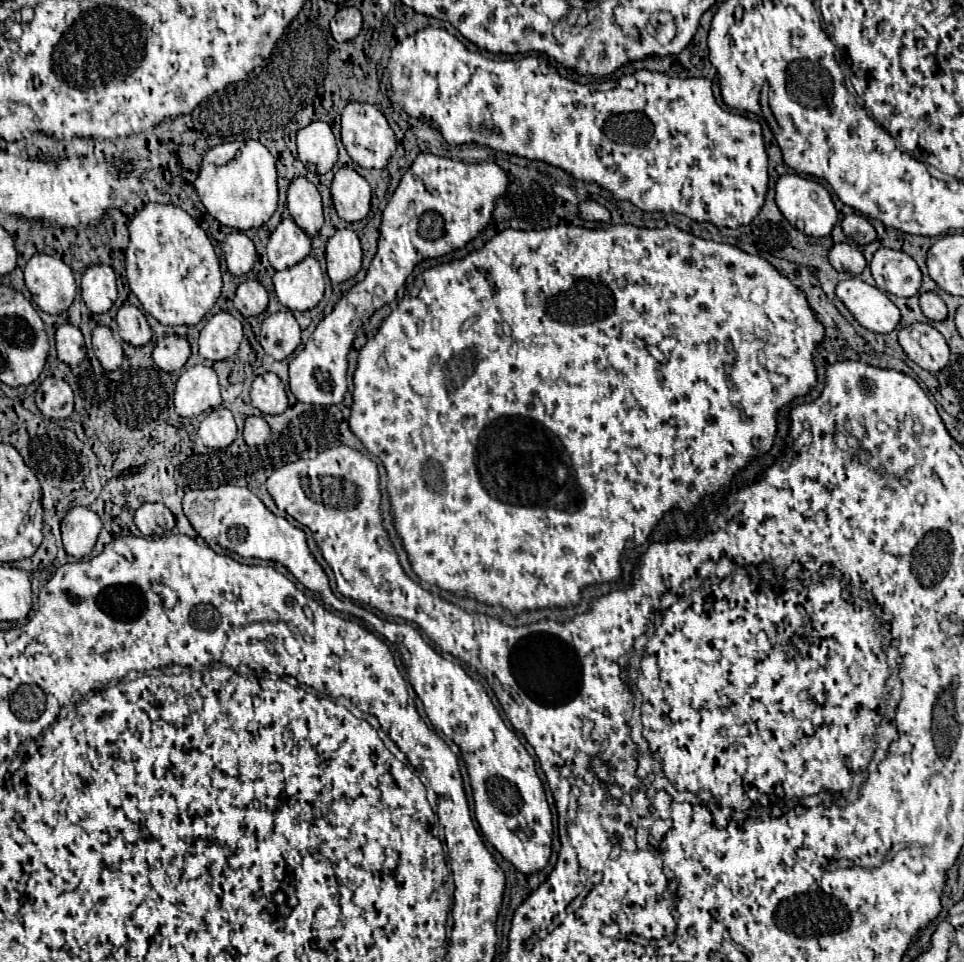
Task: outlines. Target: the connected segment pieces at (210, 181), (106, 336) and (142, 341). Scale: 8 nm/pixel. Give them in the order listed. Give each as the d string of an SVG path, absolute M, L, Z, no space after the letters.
M260 141L216 145L202 157L196 191L206 211L222 225L238 231L260 227L272 217L278 205L276 159Z
M98 325L92 331L92 345L94 345L94 355L102 363L104 369L112 371L120 367L122 363L122 347L120 341L114 337L112 329L106 325Z
M130 303L120 305L116 321L118 321L118 333L122 341L130 345L146 345L152 339L150 325L144 313L136 305L130 305Z

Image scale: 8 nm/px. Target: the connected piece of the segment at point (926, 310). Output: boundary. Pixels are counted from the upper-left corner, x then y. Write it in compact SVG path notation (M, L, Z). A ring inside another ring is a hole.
M920 293L920 309L930 321L944 321L946 319L946 305L936 293Z

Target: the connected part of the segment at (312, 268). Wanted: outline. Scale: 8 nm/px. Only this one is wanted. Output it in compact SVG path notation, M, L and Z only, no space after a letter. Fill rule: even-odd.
M304 257L300 263L276 271L274 287L278 301L290 311L306 311L318 305L324 295L324 275L314 257Z

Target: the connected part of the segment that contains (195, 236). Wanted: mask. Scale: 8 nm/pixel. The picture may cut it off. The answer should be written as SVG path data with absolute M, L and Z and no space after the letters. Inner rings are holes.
M150 201L150 203L146 203L144 205L144 209L142 211L138 211L132 219L130 219L130 223L128 223L128 233L130 233L130 243L128 243L128 247L126 247L126 251L124 251L124 255L126 255L126 279L128 279L128 285L130 285L130 289L132 289L132 293L138 297L138 301L142 303L142 307L152 315L152 317L156 317L162 325L196 325L212 307L214 307L214 303L216 303L216 299L220 297L220 289L222 289L222 277L220 277L220 263L218 263L218 257L216 257L216 251L214 251L214 247L212 247L212 243L210 243L210 239L208 239L208 235L204 233L204 229L182 209L182 207L176 207L176 205L172 205L172 203L166 203L166 205L162 205L162 203L156 203L156 201Z

